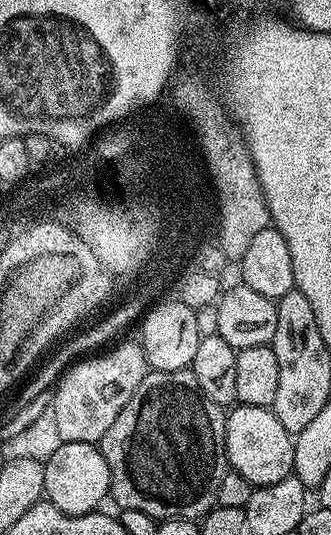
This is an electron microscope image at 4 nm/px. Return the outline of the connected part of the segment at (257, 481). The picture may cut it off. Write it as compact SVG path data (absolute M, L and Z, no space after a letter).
M240 404L227 413L226 450L228 463L235 475L241 476L247 484L267 486L277 484L293 475L294 462L293 433L282 426L271 407L259 408L249 404Z

